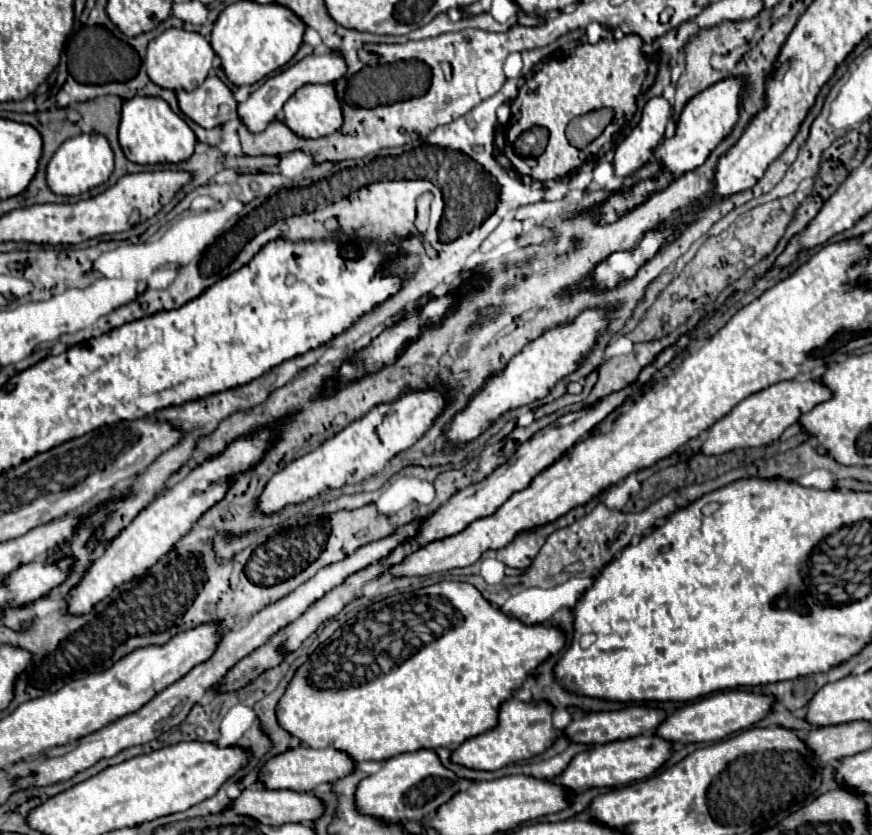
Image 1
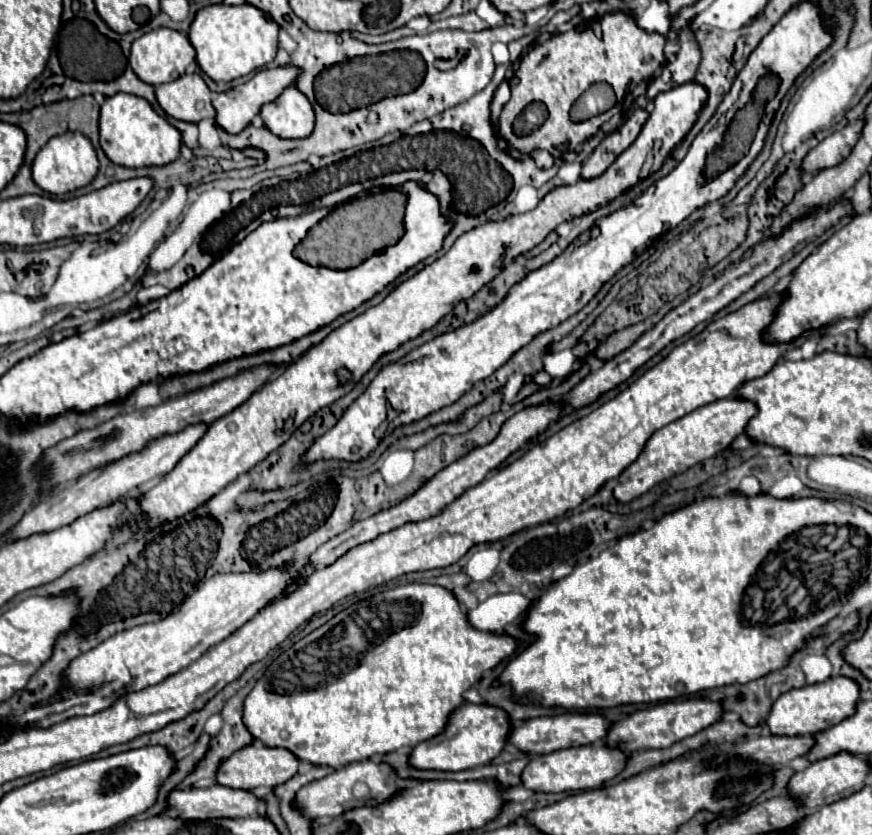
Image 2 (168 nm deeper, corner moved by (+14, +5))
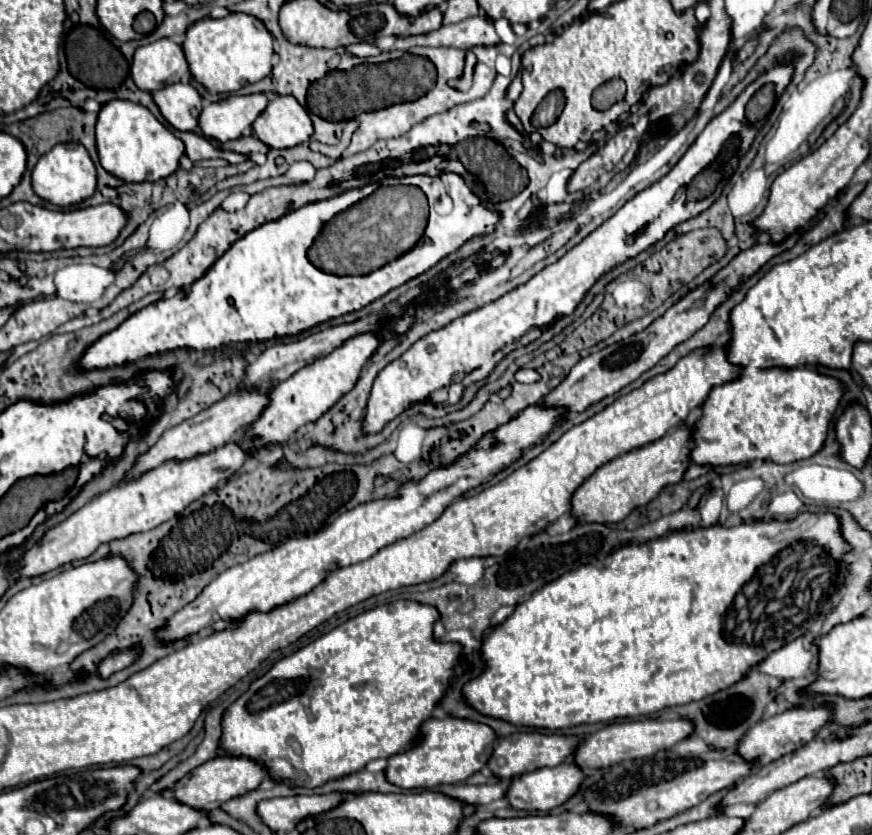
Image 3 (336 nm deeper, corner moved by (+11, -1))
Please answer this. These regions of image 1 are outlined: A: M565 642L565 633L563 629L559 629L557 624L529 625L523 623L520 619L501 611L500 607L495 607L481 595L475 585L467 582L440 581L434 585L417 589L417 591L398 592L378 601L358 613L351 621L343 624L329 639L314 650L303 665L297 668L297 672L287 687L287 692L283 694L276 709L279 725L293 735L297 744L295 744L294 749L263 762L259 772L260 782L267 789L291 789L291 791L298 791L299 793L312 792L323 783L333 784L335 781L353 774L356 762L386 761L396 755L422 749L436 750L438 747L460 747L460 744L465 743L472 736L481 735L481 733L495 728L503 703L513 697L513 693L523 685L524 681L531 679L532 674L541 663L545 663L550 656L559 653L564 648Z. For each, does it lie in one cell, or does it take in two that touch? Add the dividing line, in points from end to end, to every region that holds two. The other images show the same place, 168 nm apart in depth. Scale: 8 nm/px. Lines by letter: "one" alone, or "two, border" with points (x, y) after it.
A: two, border (297, 743), (308, 744), (314, 748), (333, 746), (346, 752), (355, 762)

